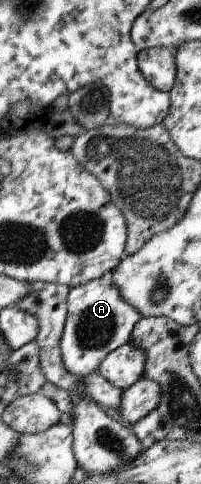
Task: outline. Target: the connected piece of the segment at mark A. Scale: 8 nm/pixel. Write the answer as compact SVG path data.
M102 277L70 287L66 303L68 314L60 339L60 350L64 367L78 377L97 372L112 351L131 342L134 330L142 319L140 313L123 299L115 283L104 283Z

